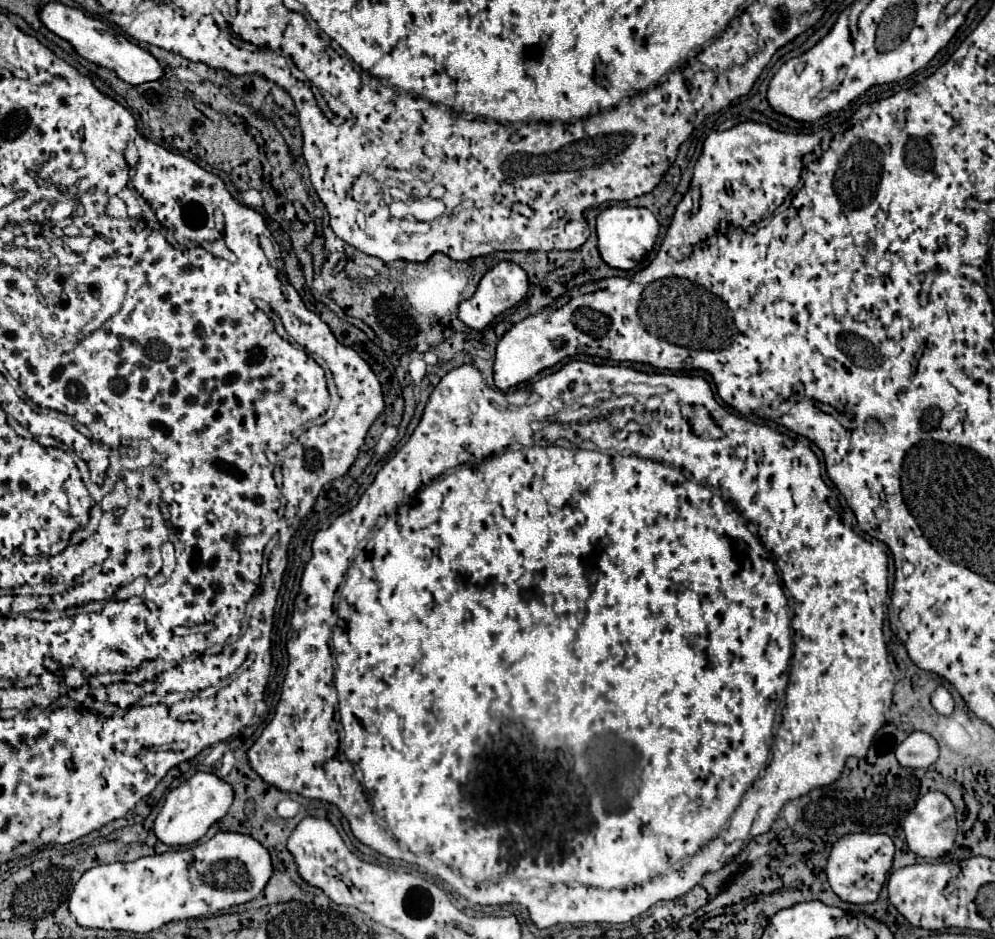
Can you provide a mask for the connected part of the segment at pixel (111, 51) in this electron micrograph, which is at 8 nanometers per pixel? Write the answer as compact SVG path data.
M52 1L52 3L46 3L38 11L38 19L42 21L42 25L46 25L48 31L52 31L60 39L68 41L76 49L76 53L80 57L84 57L86 61L96 63L100 67L112 69L122 81L126 81L130 85L140 85L140 83L156 81L156 79L162 77L162 65L148 51L144 51L138 45L130 43L122 33L118 33L112 27L100 29L100 19L92 19L92 17L84 15L76 7L70 7L70 5Z

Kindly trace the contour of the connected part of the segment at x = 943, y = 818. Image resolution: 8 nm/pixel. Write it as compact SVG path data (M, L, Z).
M928 793L924 795L916 807L908 813L908 817L904 819L904 833L906 833L906 843L908 847L926 859L938 859L942 855L946 855L952 845L954 845L954 837L956 837L956 811L954 805L948 801L948 797L944 797L942 793Z

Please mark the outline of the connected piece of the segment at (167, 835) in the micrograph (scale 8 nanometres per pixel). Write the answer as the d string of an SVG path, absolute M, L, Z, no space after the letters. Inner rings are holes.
M196 773L166 795L164 807L154 821L154 833L166 845L192 845L208 831L212 823L226 815L228 807L232 805L232 799L232 789L222 783L220 777L212 773Z

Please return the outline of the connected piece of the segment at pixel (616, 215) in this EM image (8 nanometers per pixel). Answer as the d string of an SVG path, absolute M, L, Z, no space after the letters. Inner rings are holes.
M612 205L606 207L598 215L596 223L596 235L598 235L598 251L602 259L616 269L634 269L646 253L652 251L656 237L658 237L658 219L654 217L652 211L644 207L622 207L622 205Z

